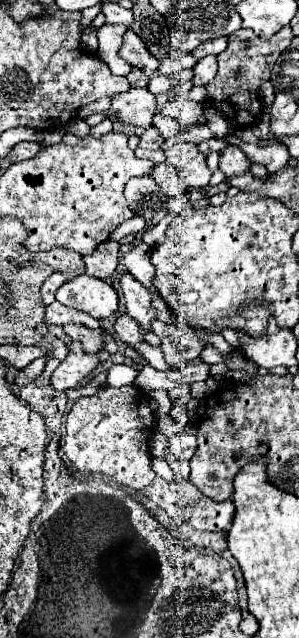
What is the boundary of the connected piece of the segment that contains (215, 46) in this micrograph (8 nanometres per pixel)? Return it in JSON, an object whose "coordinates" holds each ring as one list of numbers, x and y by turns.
{"coordinates":[[226,37,226,39,206,41,206,43,202,43,200,47,196,47,196,49,192,51,192,55,194,55,196,59,202,59,202,57,206,57,206,55,218,55,218,53,222,53,222,51,226,49,226,45,228,45,228,37]]}

